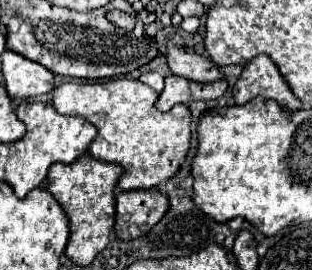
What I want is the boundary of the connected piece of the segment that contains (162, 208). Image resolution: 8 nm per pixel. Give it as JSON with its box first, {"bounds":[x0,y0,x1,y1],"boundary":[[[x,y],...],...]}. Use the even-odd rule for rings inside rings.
{"bounds":[115,188,169,240],"boundary":[[[157,188],[117,194],[115,234],[121,240],[135,240],[145,226],[155,226],[169,208],[169,200]]]}

